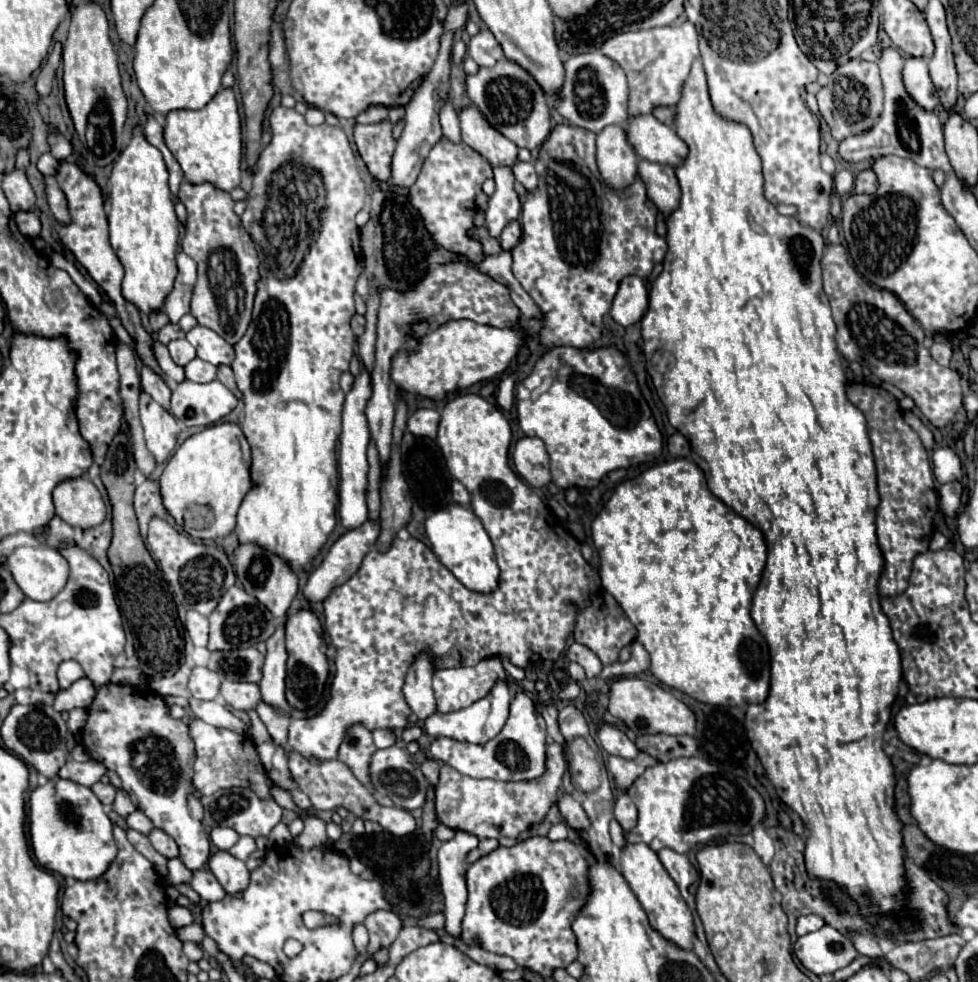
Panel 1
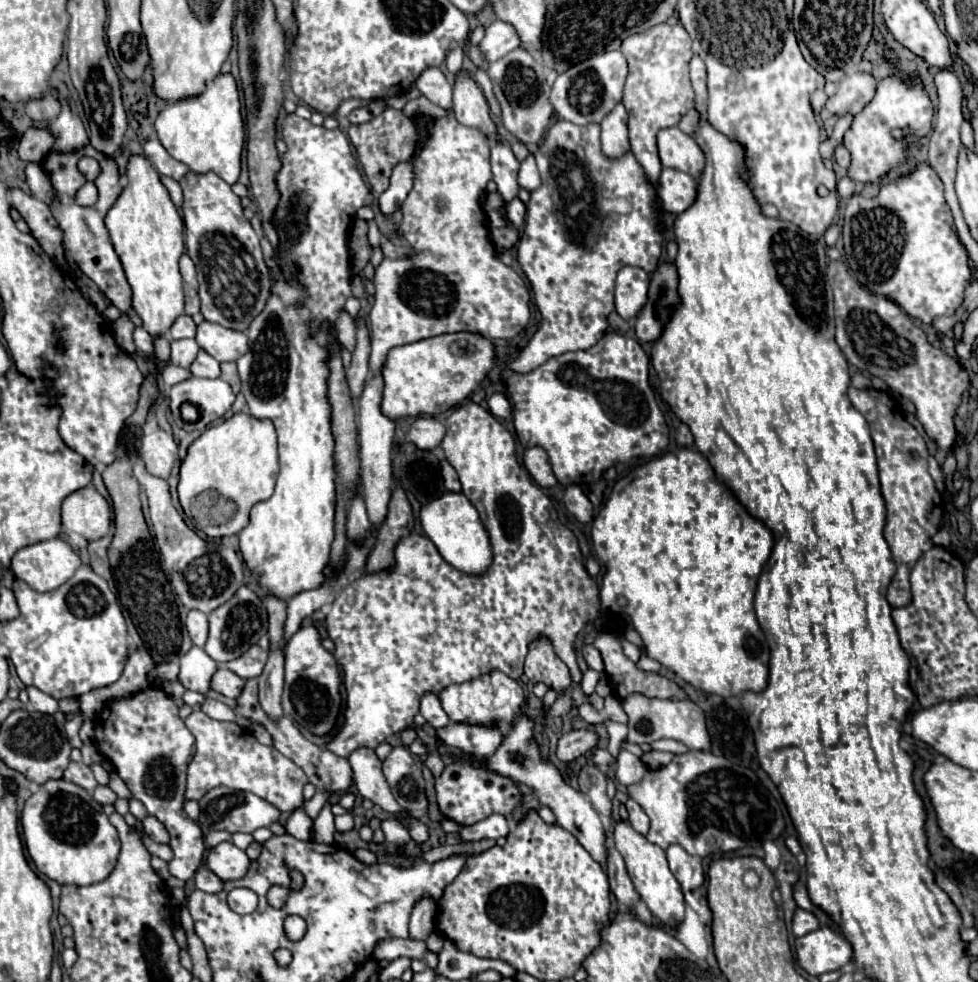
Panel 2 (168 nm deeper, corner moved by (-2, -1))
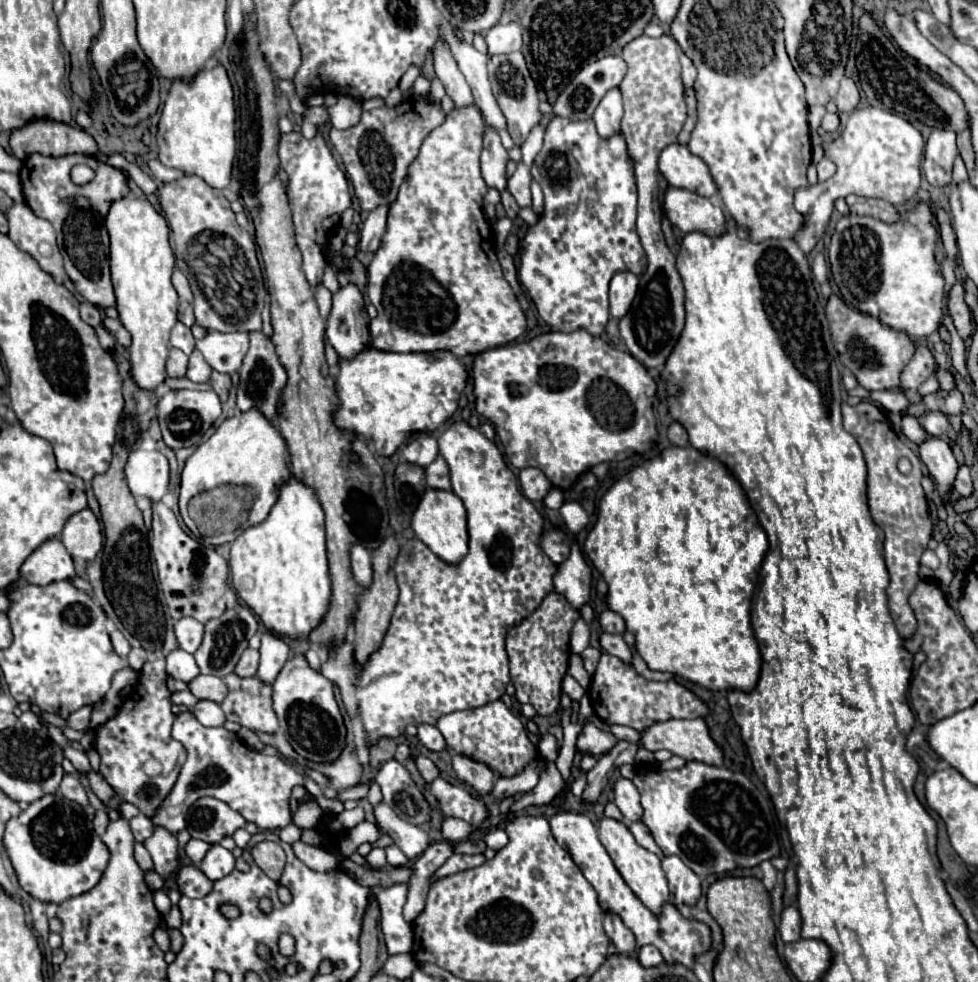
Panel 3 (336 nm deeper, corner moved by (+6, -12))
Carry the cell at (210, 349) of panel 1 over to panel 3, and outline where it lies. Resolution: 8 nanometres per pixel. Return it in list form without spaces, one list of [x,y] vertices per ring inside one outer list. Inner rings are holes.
[[[209,332],[201,340],[197,340],[195,348],[203,354],[205,362],[213,370],[233,374],[239,370],[243,356],[249,350],[249,336],[247,332],[231,332],[231,334]]]

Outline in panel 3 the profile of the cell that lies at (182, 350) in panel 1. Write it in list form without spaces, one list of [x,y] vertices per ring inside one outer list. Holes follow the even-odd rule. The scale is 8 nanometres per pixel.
[[[171,348],[167,358],[167,376],[179,378],[185,376],[185,372],[187,372],[187,354],[177,348]]]

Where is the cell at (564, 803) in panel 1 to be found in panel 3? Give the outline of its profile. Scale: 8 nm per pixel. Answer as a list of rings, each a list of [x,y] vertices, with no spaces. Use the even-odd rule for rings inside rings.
[[[565,810],[553,814],[551,816],[551,832],[553,832],[555,840],[559,842],[559,846],[563,846],[571,854],[575,864],[581,868],[583,876],[597,890],[601,908],[619,914],[623,918],[623,922],[631,928],[631,932],[635,934],[635,940],[637,940],[637,944],[635,944],[637,950],[647,946],[647,944],[653,944],[663,954],[665,962],[671,962],[671,964],[673,962],[681,962],[685,966],[691,966],[693,958],[699,952],[709,950],[709,946],[711,946],[711,932],[709,932],[709,928],[705,924],[701,924],[697,920],[691,920],[691,918],[683,918],[673,904],[667,904],[663,914],[655,916],[639,902],[639,898],[635,898],[635,894],[629,890],[629,886],[623,882],[621,874],[613,866],[607,850],[599,842],[597,828],[593,826],[593,822],[585,814],[565,812]]]

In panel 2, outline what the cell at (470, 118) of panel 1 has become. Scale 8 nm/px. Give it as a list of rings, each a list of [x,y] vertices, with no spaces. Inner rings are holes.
[[[459,69],[455,75],[453,85],[453,115],[459,123],[467,127],[477,127],[485,131],[493,139],[501,139],[495,131],[495,123],[489,115],[487,99],[481,91],[481,87],[475,83],[473,77],[469,77],[467,71]]]

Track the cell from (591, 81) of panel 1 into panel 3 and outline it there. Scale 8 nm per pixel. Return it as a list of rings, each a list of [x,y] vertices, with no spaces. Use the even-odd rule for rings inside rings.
[[[607,56],[607,58],[601,58],[593,64],[587,64],[567,86],[565,90],[557,96],[555,104],[553,104],[553,114],[555,116],[561,116],[561,118],[577,118],[577,120],[589,120],[593,118],[593,112],[595,108],[599,106],[601,98],[615,86],[621,84],[623,76],[627,72],[627,66],[625,62],[619,58],[619,56]]]

